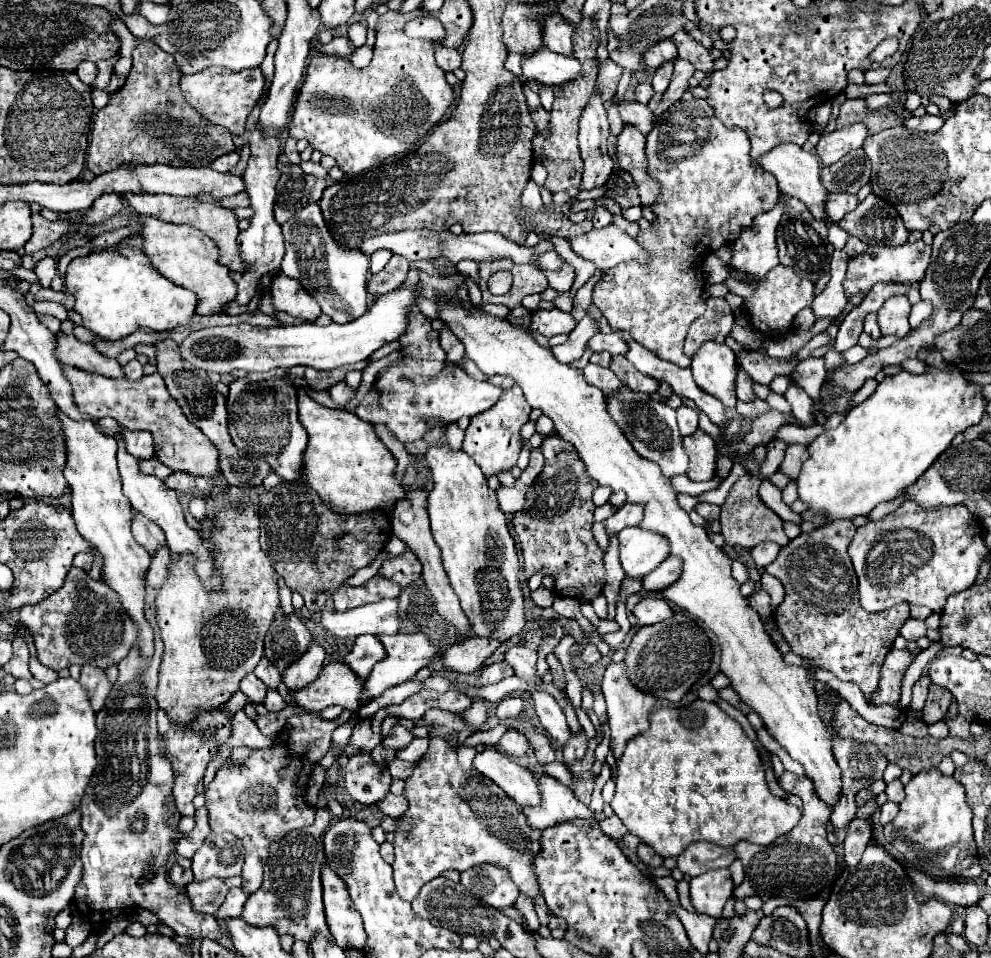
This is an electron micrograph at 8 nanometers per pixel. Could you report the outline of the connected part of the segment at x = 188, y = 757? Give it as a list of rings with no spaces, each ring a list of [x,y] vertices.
[[[160,710],[158,712],[158,732],[160,732],[160,740],[164,744],[164,756],[168,756],[172,770],[174,770],[174,788],[172,788],[174,804],[182,816],[194,816],[192,798],[196,796],[196,784],[198,784],[198,780],[202,780],[206,764],[218,752],[220,744],[224,744],[228,740],[230,722],[220,710],[210,710],[210,712],[200,714],[200,718],[188,730],[182,730],[182,728],[170,724],[166,712]]]

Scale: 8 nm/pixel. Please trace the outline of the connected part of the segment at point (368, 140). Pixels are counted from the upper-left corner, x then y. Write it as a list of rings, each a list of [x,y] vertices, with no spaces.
[[[424,8],[408,14],[396,10],[382,14],[376,24],[374,56],[368,68],[354,68],[346,56],[312,56],[310,70],[306,68],[304,84],[298,92],[294,112],[288,122],[288,134],[296,140],[306,138],[314,150],[332,156],[338,168],[350,176],[371,170],[375,165],[398,160],[416,150],[432,126],[436,126],[446,116],[454,102],[454,92],[446,82],[446,72],[438,68],[434,60],[434,44],[430,40],[414,40],[404,34],[404,24],[424,14]]]

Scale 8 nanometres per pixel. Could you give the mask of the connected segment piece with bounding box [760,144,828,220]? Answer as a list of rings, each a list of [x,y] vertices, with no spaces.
[[[780,144],[780,146],[772,148],[772,152],[766,152],[764,156],[760,156],[760,166],[766,172],[774,174],[774,178],[778,182],[778,188],[782,192],[802,200],[808,206],[808,210],[812,212],[814,218],[820,218],[820,220],[826,218],[826,214],[824,214],[824,198],[826,198],[828,190],[820,182],[820,160],[814,154],[802,150],[796,144]]]

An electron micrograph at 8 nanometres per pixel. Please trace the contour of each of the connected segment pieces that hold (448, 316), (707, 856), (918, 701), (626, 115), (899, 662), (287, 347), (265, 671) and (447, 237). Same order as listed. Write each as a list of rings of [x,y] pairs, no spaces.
[[[462,302],[444,304],[438,318],[462,340],[466,356],[486,376],[500,374],[516,380],[528,404],[532,408],[540,408],[554,422],[554,430],[560,438],[574,444],[588,468],[588,476],[592,476],[600,486],[610,486],[614,492],[624,490],[628,496],[626,502],[644,504],[644,520],[640,522],[640,528],[666,536],[672,554],[684,560],[680,580],[664,588],[662,596],[686,608],[692,616],[712,628],[722,646],[720,668],[732,680],[732,688],[752,710],[760,714],[770,736],[780,742],[790,758],[798,760],[806,768],[818,796],[828,806],[834,806],[838,802],[842,780],[832,754],[830,732],[818,716],[814,680],[804,666],[784,662],[782,654],[766,634],[760,614],[750,608],[748,598],[740,594],[740,584],[732,578],[730,556],[712,544],[702,526],[694,526],[690,522],[688,514],[676,500],[670,480],[660,472],[658,464],[636,454],[618,424],[606,412],[604,394],[596,386],[586,384],[582,370],[560,364],[552,356],[550,348],[540,346],[532,338],[528,328],[520,328],[506,318],[490,316],[480,306],[466,308]]]
[[[694,842],[678,856],[678,870],[686,876],[698,876],[708,870],[728,868],[736,860],[730,846],[716,846],[712,842]]]
[[[922,676],[912,688],[912,704],[910,704],[910,708],[912,708],[913,712],[916,712],[918,718],[922,717],[922,708],[924,708],[926,696],[928,696],[928,686],[930,686],[930,678]]]
[[[614,96],[612,102],[618,106],[618,112],[620,112],[622,120],[628,122],[628,124],[632,124],[632,126],[636,126],[642,134],[648,134],[648,132],[654,128],[652,110],[650,110],[648,106],[644,106],[644,104],[640,104],[640,102],[634,102],[634,100],[626,102],[626,100],[618,98],[618,96]]]
[[[892,648],[884,660],[882,666],[882,676],[880,676],[880,684],[876,688],[876,692],[872,694],[870,702],[880,706],[880,704],[896,704],[900,700],[900,686],[902,686],[902,678],[908,670],[908,666],[912,664],[912,652],[908,648],[904,650],[896,650]]]
[[[406,288],[406,290],[394,290],[380,298],[376,304],[370,306],[370,310],[360,316],[358,320],[352,320],[348,324],[294,324],[294,326],[274,326],[274,328],[260,328],[250,324],[240,326],[216,326],[216,328],[202,328],[198,332],[192,332],[178,348],[180,356],[190,362],[194,368],[202,368],[206,372],[218,372],[226,374],[232,370],[244,370],[244,372],[268,372],[274,368],[294,368],[294,366],[310,366],[316,370],[334,370],[346,364],[356,364],[360,360],[368,360],[372,352],[376,352],[386,342],[398,340],[398,336],[406,330],[408,324],[408,308],[414,304],[414,298],[418,294],[418,288]]]
[[[266,656],[260,658],[260,664],[254,668],[254,674],[256,674],[266,686],[270,686],[270,688],[276,688],[278,682],[280,682],[280,672],[278,672],[278,668],[276,668]]]
[[[404,230],[404,232],[390,232],[390,234],[380,234],[368,240],[360,242],[360,250],[370,256],[372,252],[386,248],[394,254],[404,256],[406,260],[428,260],[428,258],[438,258],[438,256],[446,256],[450,258],[452,264],[458,264],[464,258],[470,260],[488,260],[488,258],[512,258],[516,264],[528,264],[532,258],[532,248],[526,246],[518,246],[516,242],[506,240],[504,236],[496,234],[496,232],[482,232],[482,234],[452,234],[452,232],[432,232],[432,230]]]

